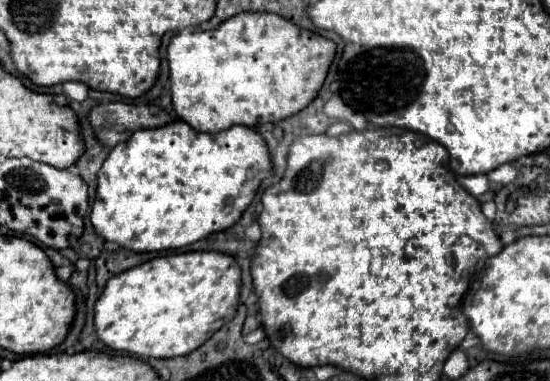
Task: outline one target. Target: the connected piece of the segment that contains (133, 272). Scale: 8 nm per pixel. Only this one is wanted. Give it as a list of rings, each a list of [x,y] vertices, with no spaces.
[[[191,251],[155,257],[107,281],[95,303],[95,329],[107,347],[139,359],[187,355],[235,317],[239,289],[241,269],[227,253]]]

